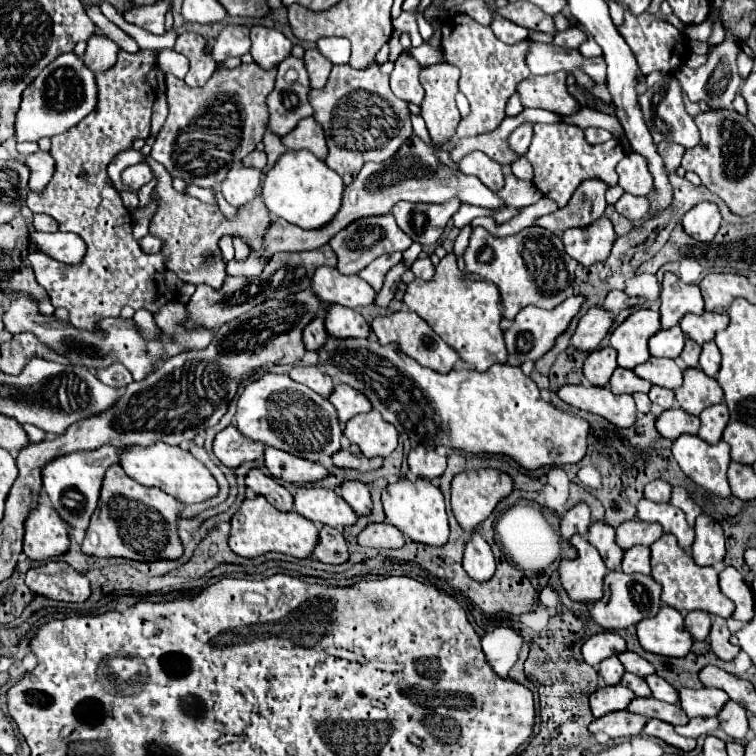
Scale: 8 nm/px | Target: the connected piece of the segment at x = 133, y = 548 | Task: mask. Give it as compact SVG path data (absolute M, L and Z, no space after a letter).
M111 465L101 485L97 513L85 531L81 551L97 557L125 557L133 561L179 559L183 553L175 519L183 505L157 487L145 487L131 479L121 465Z

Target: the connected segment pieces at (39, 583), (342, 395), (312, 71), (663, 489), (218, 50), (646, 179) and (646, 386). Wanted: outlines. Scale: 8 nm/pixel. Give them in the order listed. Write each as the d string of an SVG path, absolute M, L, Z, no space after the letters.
M63 561L31 567L25 575L25 583L33 593L57 601L85 601L91 595L89 579Z
M339 383L335 385L329 401L333 403L333 407L337 409L339 421L349 421L351 417L355 417L357 413L367 413L371 409L371 403L367 401L367 397L363 397L363 393Z
M307 49L303 61L305 61L305 69L309 73L311 87L321 89L329 77L329 73L331 73L333 63L329 59L325 59L317 49Z
M657 479L657 481L651 481L651 483L645 487L643 495L645 495L645 499L649 499L649 501L665 503L665 501L669 501L669 497L671 497L671 485L665 483L665 481L659 481L659 479Z
M227 25L215 41L213 59L221 63L229 57L243 57L245 53L249 53L249 47L251 47L249 29L239 27L239 25Z
M635 151L619 161L617 175L619 175L619 185L625 189L625 193L647 195L653 189L653 177L649 173L647 159Z
M617 367L613 371L609 385L611 385L611 391L619 393L619 395L621 393L637 393L637 391L649 393L649 389L651 389L649 381L637 377L631 369L623 369L623 367Z

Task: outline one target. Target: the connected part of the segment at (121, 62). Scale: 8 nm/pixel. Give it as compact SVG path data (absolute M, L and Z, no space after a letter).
M119 51L117 63L107 73L95 77L99 89L97 107L81 123L51 139L55 173L43 195L27 197L27 207L31 207L31 211L51 215L61 231L79 233L87 243L87 255L79 265L59 263L43 251L29 253L37 283L45 287L55 307L65 307L69 311L69 323L81 329L93 329L95 321L103 317L119 317L125 305L133 309L145 307L155 313L161 305L177 297L163 285L165 259L141 251L131 235L131 215L117 189L107 183L107 165L111 159L119 151L131 147L133 139L149 137L155 93L145 81L145 75L153 65L155 53Z

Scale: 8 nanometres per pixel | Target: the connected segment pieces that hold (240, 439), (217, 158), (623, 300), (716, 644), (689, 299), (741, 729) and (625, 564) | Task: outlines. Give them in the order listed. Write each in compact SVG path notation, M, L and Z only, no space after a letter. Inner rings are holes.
M233 425L219 431L215 435L215 441L213 441L213 453L227 467L237 467L243 461L261 459L263 449L265 449L265 445L261 445L259 441L251 441L251 439L243 437Z
M257 63L239 65L237 69L227 69L219 65L219 69L203 87L189 87L183 83L183 79L177 79L175 75L169 73L165 77L169 117L153 143L151 157L159 161L171 177L181 177L185 183L199 185L199 187L213 187L221 183L227 171L233 165L239 165L241 159L257 147L257 143L263 139L265 131L269 129L269 111L265 99L273 89L275 75L277 75L277 67L263 69Z
M611 291L609 295L607 295L607 299L603 301L603 309L607 311L611 311L611 313L619 313L619 311L623 311L623 309L629 309L629 307L635 307L639 301L637 299L631 299L631 297L627 297L623 291Z
M717 617L717 619L713 621L713 625L711 625L709 643L711 643L713 653L715 653L719 659L723 659L723 661L731 661L731 659L735 659L735 655L739 653L739 647L731 645L731 643L729 643L729 637L731 637L731 633L729 633L729 629L727 629L725 619Z
M665 273L663 289L661 289L661 325L663 329L671 329L679 325L685 313L701 315L703 297L697 285L683 283L677 275Z
M727 701L723 705L723 709L717 713L717 719L719 719L721 729L729 737L733 737L737 741L745 739L745 733L749 727L747 727L747 711L741 705L737 705L735 701Z
M631 547L625 551L621 561L621 571L625 573L643 573L649 575L649 547Z

